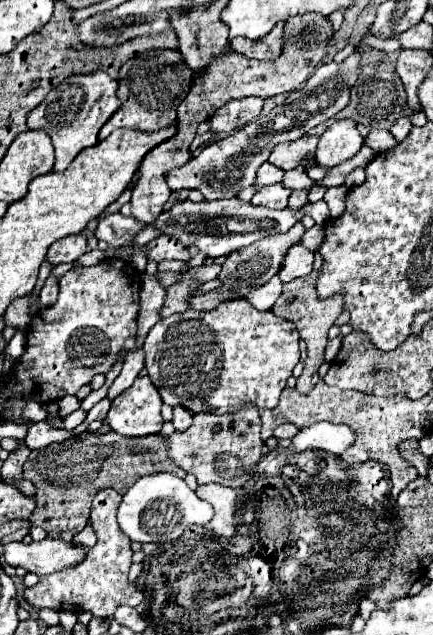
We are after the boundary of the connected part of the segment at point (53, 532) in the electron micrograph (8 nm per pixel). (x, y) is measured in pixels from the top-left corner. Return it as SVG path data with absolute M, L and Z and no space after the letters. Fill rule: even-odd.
M103 426L97 432L85 432L65 442L31 450L29 458L23 464L23 478L31 480L37 488L37 508L31 516L31 524L43 528L47 532L47 538L69 542L77 532L85 528L91 502L99 490L113 488L117 492L127 492L137 478L159 472L173 472L181 478L185 476L181 468L169 464L161 434L145 438L125 438L117 436L111 428L105 432Z

